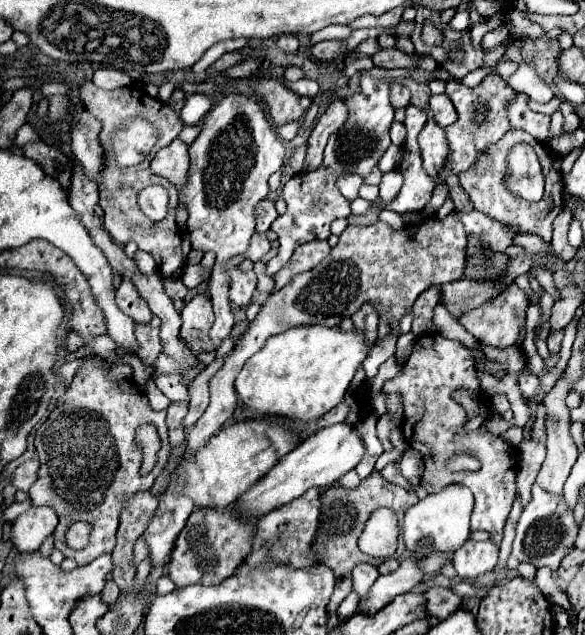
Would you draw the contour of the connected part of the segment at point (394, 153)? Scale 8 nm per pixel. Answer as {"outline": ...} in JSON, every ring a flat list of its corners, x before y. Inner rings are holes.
{"outline":[[391,144,391,146,387,148,387,152,383,154,383,158,379,160,379,168,381,168,383,172,389,172,389,170,397,168,399,162,401,162,401,149,395,146,395,144]]}

